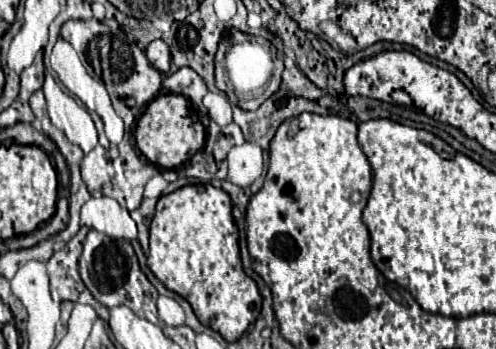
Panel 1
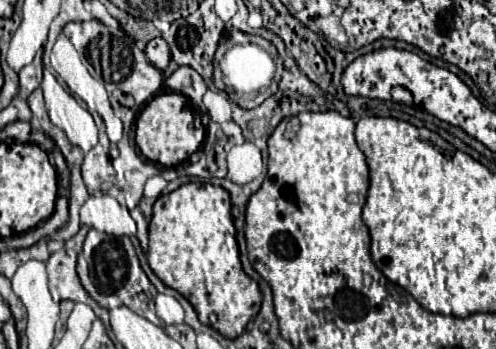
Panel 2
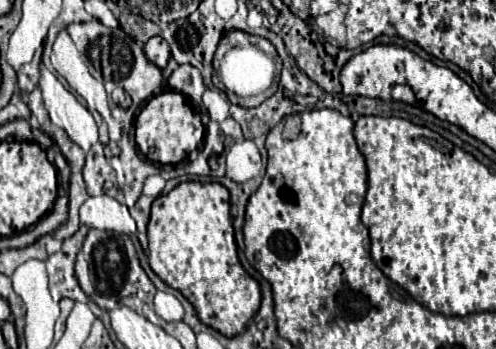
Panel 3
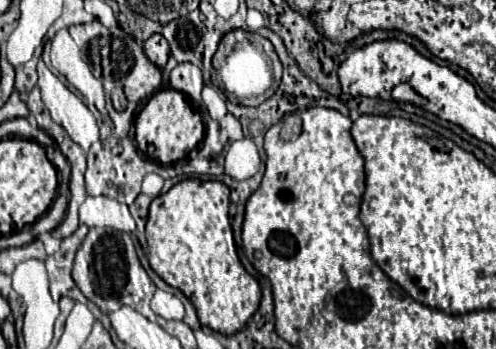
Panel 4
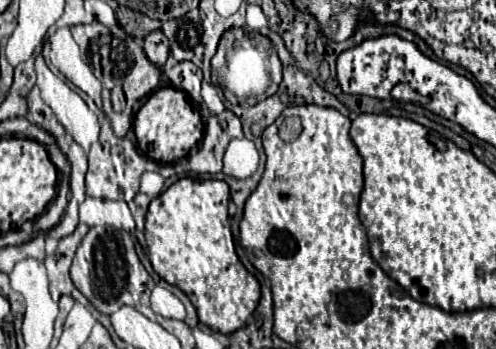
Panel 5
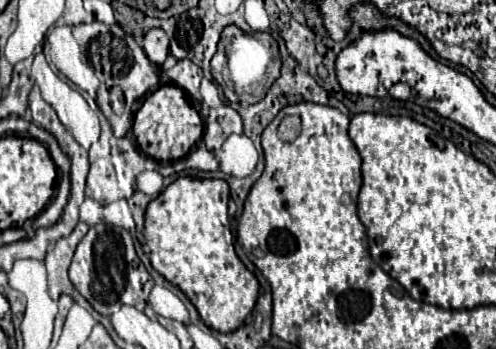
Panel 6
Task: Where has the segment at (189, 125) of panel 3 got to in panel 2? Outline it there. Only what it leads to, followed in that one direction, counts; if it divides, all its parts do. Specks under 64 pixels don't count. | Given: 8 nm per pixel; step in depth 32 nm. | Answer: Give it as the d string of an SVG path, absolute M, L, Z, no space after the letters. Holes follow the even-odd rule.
M158 94L154 100L148 102L144 112L136 120L136 146L140 152L154 164L160 164L164 168L172 168L188 160L204 140L200 140L194 122L192 108L188 104L188 98L182 94Z

